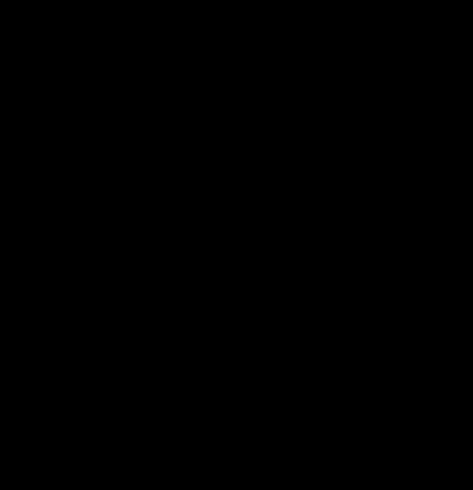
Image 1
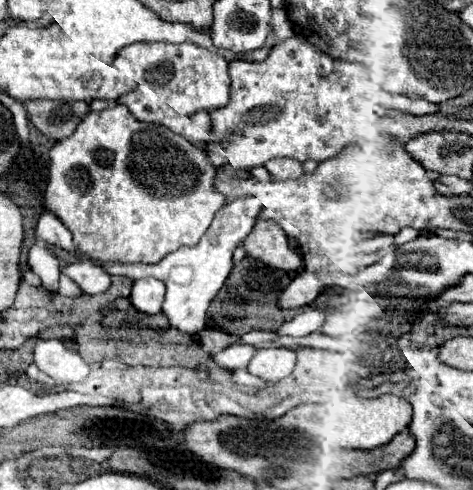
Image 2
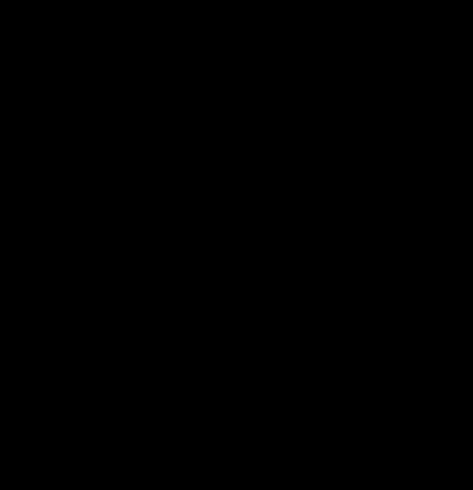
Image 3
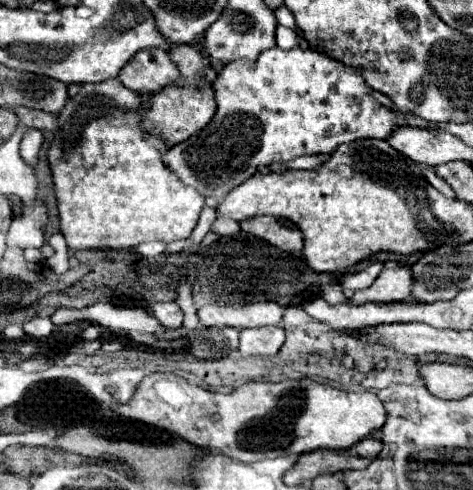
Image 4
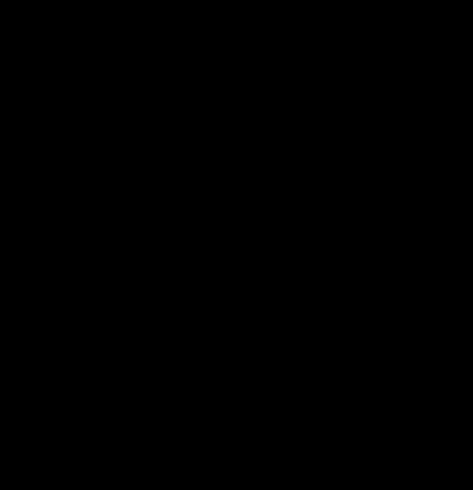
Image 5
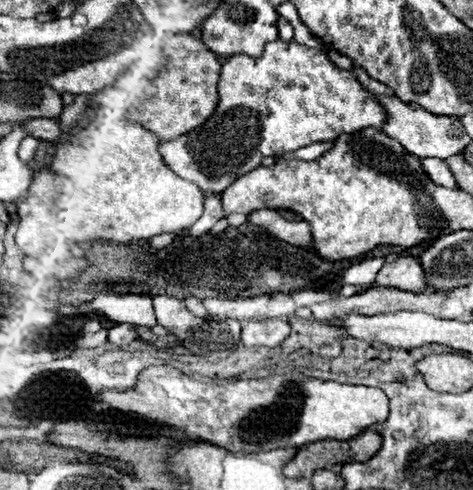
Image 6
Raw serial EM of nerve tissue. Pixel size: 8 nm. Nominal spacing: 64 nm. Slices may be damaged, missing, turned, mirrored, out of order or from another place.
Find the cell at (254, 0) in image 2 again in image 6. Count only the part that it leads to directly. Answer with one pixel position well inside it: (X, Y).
(246, 22)

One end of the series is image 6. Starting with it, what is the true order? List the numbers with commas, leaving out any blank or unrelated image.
6, 4, 2

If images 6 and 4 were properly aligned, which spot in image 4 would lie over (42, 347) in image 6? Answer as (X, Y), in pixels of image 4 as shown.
(40, 355)

